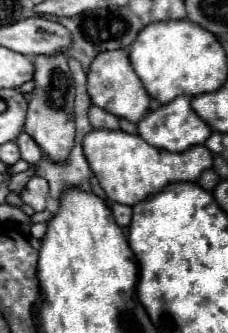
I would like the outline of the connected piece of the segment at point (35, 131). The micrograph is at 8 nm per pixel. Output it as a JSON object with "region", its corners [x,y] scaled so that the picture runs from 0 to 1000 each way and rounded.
{"region":[[[272,156],[228,168],[149,168],[149,270],[123,306],[105,396],[158,420],[202,468],[237,486],[281,486],[325,438],[325,246],[298,204],[298,174]]]}

